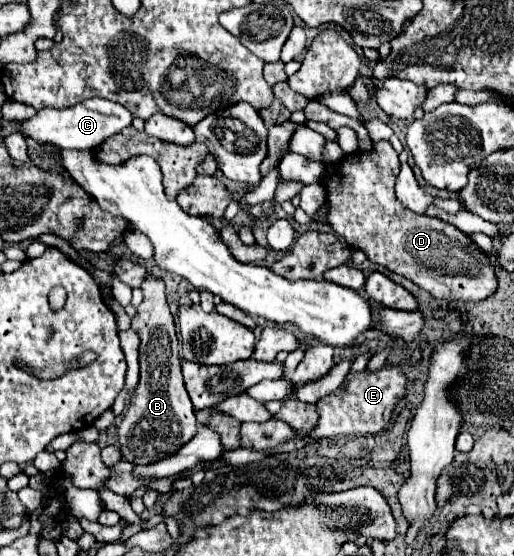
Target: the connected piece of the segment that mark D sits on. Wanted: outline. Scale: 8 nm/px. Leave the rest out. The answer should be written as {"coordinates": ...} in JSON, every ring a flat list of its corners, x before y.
{"coordinates":[[376,141,370,151,344,155,338,163,328,165,320,185,326,189,328,221,334,233,350,247,360,247,368,261,410,279,438,299,482,301,490,297,498,287,494,267,468,235,446,221,418,215,398,203,394,179,400,167,390,141]]}

